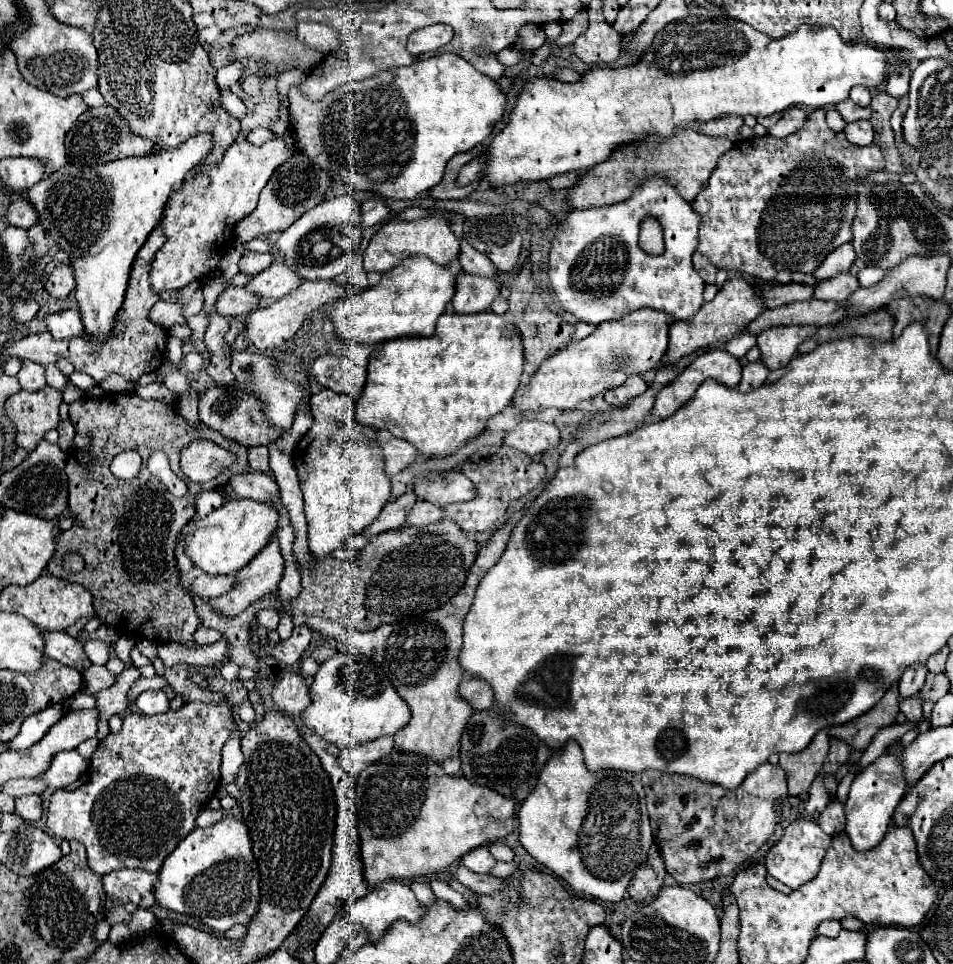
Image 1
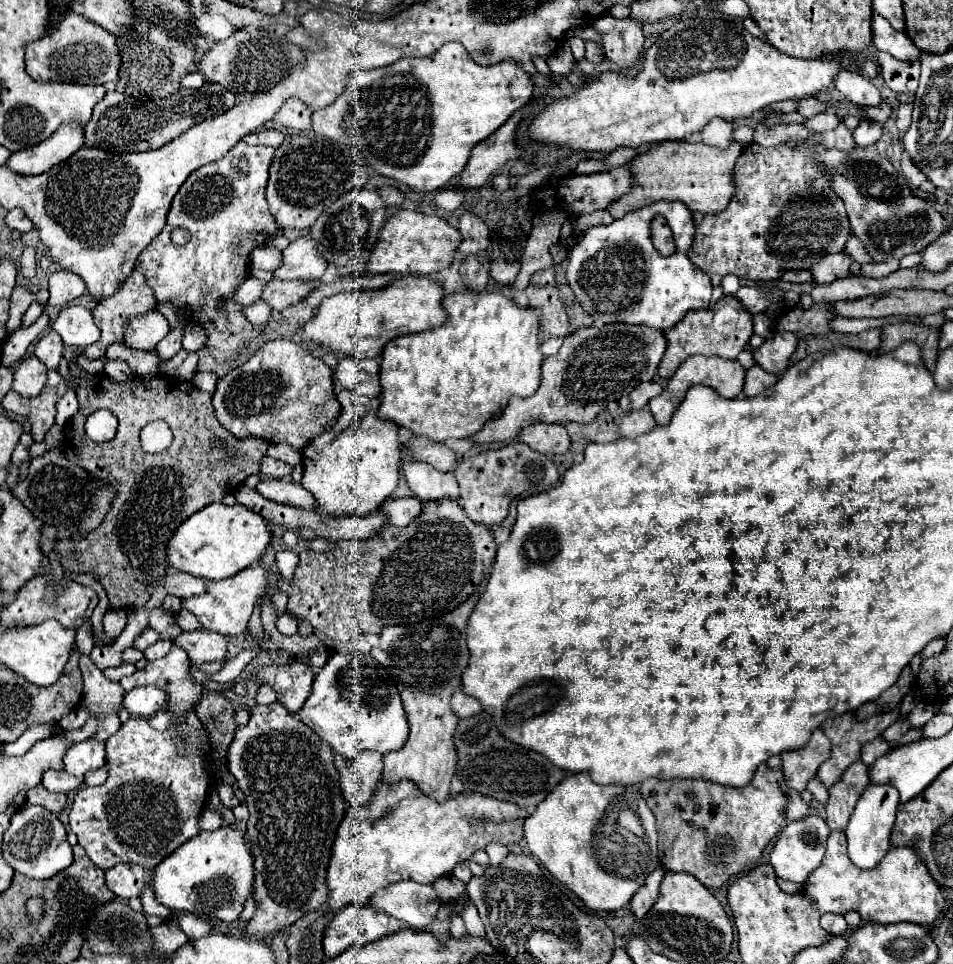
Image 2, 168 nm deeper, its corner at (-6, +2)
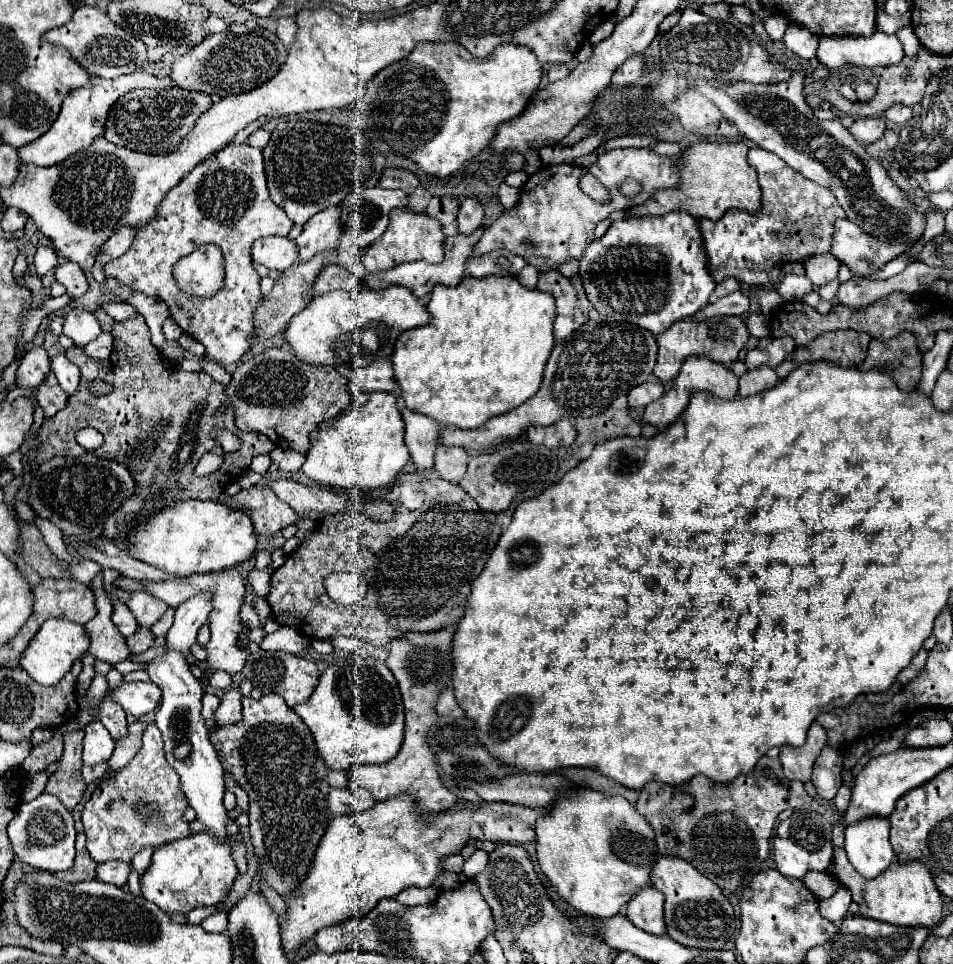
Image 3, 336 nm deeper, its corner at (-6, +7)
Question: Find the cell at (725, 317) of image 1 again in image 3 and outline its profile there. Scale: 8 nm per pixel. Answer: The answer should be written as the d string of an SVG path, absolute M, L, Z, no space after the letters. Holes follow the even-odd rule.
M720 315L720 317L710 317L704 321L696 321L696 319L680 319L676 321L670 329L666 329L664 333L660 333L656 337L658 341L658 359L656 359L656 367L654 367L654 375L660 381L672 381L678 371L680 365L686 357L690 355L704 355L710 357L714 361L720 361L724 365L732 365L738 359L740 349L746 345L750 333L744 325L744 321L740 317L732 317L732 315Z

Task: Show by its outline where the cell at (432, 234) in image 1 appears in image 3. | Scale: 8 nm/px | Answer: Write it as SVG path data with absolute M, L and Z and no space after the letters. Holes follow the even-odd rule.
M394 209L390 213L390 223L388 229L380 239L376 239L368 251L362 257L362 263L366 271L376 273L384 269L398 267L408 261L428 261L428 263L440 263L444 259L444 239L446 235L442 233L442 225L438 219L422 213L414 213L410 209Z

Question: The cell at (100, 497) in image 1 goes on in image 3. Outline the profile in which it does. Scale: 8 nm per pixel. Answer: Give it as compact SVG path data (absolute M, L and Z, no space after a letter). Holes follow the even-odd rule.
M138 315L126 323L114 323L114 335L116 335L116 345L114 351L110 353L108 359L104 361L96 361L84 355L84 351L80 347L72 347L66 351L66 357L80 367L82 371L82 379L78 385L78 391L68 399L68 405L58 411L52 419L46 419L38 431L38 439L42 441L42 447L38 449L38 457L36 461L42 463L48 457L54 455L82 455L82 447L76 443L74 435L84 429L84 427L94 427L104 435L104 445L100 449L94 451L96 457L102 459L110 459L116 463L124 463L132 477L136 479L136 493L122 503L122 507L112 513L112 517L106 521L104 533L102 537L108 541L114 541L116 545L124 545L126 543L126 535L130 531L130 523L148 519L156 513L160 513L162 509L166 509L168 505L180 503L180 501L188 501L188 499L208 499L208 501L218 501L220 493L224 491L226 485L234 483L240 479L242 471L246 471L250 467L250 461L256 455L268 455L274 449L274 443L262 435L262 433L246 433L242 435L242 431L238 431L238 427L234 425L234 411L230 407L230 411L218 413L218 407L224 405L224 385L212 381L206 373L186 373L182 369L174 369L174 363L164 363L160 359L160 355L156 353L154 345L150 343L150 331L144 323L144 317ZM92 381L104 381L108 385L112 385L114 389L108 395L94 395L88 387ZM214 427L226 427L228 431L232 431L234 435L238 435L238 439L242 441L242 447L238 449L238 453L224 453L224 463L222 467L206 477L196 477L194 475L194 467L200 459L200 455L218 449L218 445L212 439Z

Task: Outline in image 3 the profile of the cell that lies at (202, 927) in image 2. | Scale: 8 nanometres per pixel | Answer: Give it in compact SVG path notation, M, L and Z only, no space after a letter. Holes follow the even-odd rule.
M216 911L214 915L206 917L200 927L208 933L218 933L218 931L226 931L226 913L224 911Z

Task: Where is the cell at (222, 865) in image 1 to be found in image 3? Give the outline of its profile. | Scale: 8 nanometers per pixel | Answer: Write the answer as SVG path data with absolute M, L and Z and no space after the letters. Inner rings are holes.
M196 833L158 847L152 855L152 865L140 877L140 885L142 895L164 913L188 913L196 907L224 907L224 899L236 875L238 869L232 859L230 841L218 841L208 833Z

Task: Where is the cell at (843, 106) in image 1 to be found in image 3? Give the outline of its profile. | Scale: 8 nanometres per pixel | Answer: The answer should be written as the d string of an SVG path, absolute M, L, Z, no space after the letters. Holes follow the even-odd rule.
M896 103L896 105L892 105L884 115L890 119L890 121L894 121L894 123L900 123L900 125L904 125L910 117L912 117L912 109L910 107L906 107L906 105L900 105L900 103Z

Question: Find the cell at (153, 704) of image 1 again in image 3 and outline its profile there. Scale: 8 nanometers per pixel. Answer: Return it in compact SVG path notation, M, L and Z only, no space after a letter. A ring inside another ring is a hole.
M144 681L144 683L122 683L116 689L116 703L120 703L120 707L124 707L126 713L134 715L134 717L142 717L150 711L154 711L160 703L160 689L158 685L154 685L152 681Z

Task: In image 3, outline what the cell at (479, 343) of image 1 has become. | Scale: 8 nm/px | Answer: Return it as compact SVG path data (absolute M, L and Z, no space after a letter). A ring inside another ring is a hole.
M464 277L456 287L434 287L432 291L432 297L428 301L428 311L432 315L432 321L424 327L416 327L416 329L410 329L410 331L404 331L400 333L396 345L394 345L394 353L392 353L392 367L394 367L394 377L396 377L396 383L400 385L402 393L402 401L404 405L410 409L410 411L416 411L416 413L422 413L426 417L432 417L434 421L438 421L440 425L448 427L448 425L454 425L454 427L460 427L460 429L478 429L482 427L490 417L494 415L502 415L502 413L508 413L512 411L514 407L518 407L520 403L524 403L526 399L530 399L540 383L542 383L542 373L544 373L544 365L546 365L546 359L554 347L554 335L552 335L552 321L554 321L554 313L556 313L556 305L554 305L554 299L552 295L548 293L540 293L536 289L526 289L518 283L518 279L500 279L500 277L488 277L488 279L474 279L474 277Z

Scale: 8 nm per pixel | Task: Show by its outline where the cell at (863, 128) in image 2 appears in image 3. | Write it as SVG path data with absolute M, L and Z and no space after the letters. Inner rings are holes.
M858 117L848 131L850 131L860 143L870 145L870 143L874 143L874 141L878 141L878 139L882 137L884 129L886 129L886 123L884 123L884 119L880 119L880 117Z

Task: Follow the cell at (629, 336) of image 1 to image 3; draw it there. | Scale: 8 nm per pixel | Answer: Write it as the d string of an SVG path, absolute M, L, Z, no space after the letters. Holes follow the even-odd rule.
M588 321L580 329L576 329L570 337L566 337L564 341L554 345L554 349L548 357L546 369L544 369L542 385L534 397L530 397L520 407L516 407L504 415L496 415L496 417L488 419L488 423L484 423L484 427L478 427L476 431L446 427L442 433L442 443L460 445L464 449L488 449L492 445L500 445L502 439L508 441L508 439L520 437L526 431L526 427L530 427L534 423L536 425L552 425L552 423L560 421L562 417L598 415L606 407L610 407L618 395L628 395L628 391L632 387L646 383L650 379L650 375L654 371L654 363L656 363L656 353L658 353L658 343L656 343L652 331L646 331L646 329L636 327L632 323L594 323L594 321Z

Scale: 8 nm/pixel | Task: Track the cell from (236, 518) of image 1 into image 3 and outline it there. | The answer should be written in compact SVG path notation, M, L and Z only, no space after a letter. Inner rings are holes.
M184 501L184 503L178 503L176 507L168 507L160 511L156 517L148 521L140 521L132 525L126 549L134 559L156 565L162 571L168 571L176 577L188 577L194 573L224 571L238 563L248 561L258 549L258 539L256 539L252 519L248 519L244 511L230 509L226 503L220 503L220 501Z

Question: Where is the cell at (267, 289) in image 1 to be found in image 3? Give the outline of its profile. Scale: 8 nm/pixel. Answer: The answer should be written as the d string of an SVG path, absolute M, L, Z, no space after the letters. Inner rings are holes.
M330 207L328 211L316 213L304 225L302 233L296 237L298 247L298 263L310 261L314 255L332 251L340 245L340 223L338 223L338 207Z

